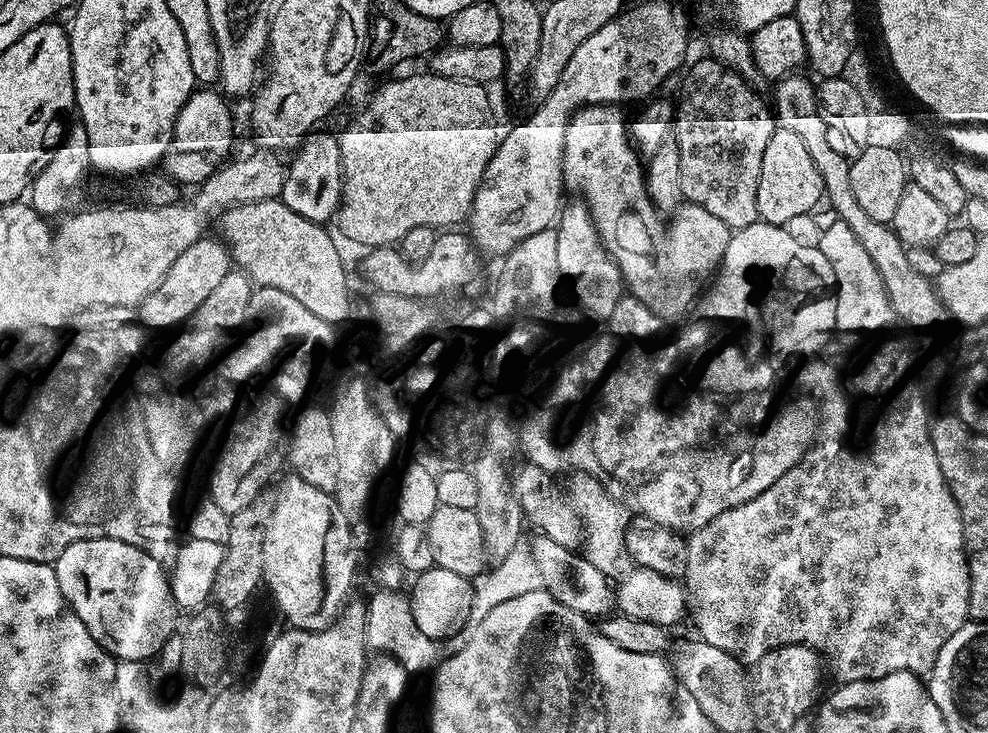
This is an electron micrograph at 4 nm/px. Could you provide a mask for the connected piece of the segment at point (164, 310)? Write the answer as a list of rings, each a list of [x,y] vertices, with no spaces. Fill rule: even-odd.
[[[212,234],[201,236],[198,242],[194,242],[194,246],[190,246],[190,250],[182,250],[182,254],[178,254],[178,262],[170,266],[166,278],[162,278],[162,282],[153,292],[146,294],[146,298],[138,306],[140,323],[148,330],[172,327],[175,329],[183,325],[233,268],[232,256],[225,241],[215,235],[212,237]]]

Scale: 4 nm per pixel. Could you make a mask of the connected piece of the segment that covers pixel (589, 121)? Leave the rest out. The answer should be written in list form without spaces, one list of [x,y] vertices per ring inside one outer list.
[[[588,104],[585,108],[580,108],[574,115],[568,119],[566,126],[566,134],[564,135],[564,149],[562,150],[560,170],[564,175],[564,187],[569,193],[577,192],[579,199],[582,201],[588,213],[592,216],[592,221],[596,223],[596,232],[600,235],[600,245],[612,257],[613,262],[618,266],[620,276],[624,280],[624,287],[627,291],[641,303],[645,304],[654,315],[659,316],[661,321],[668,322],[668,320],[676,320],[680,315],[687,313],[689,309],[697,303],[698,297],[705,291],[706,282],[711,281],[716,275],[716,269],[720,267],[722,258],[726,254],[726,246],[730,242],[733,234],[733,229],[726,226],[726,222],[722,222],[720,218],[714,218],[714,214],[709,214],[707,210],[702,210],[702,206],[693,204],[691,206],[684,206],[679,209],[678,214],[671,217],[672,220],[668,225],[664,225],[661,213],[656,211],[655,206],[652,205],[652,200],[648,197],[647,182],[645,180],[646,168],[642,163],[641,153],[638,151],[631,135],[630,124],[624,116],[619,107],[615,104]]]

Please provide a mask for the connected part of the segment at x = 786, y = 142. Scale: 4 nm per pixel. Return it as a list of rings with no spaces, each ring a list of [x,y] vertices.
[[[777,127],[776,133],[770,138],[766,146],[766,154],[762,154],[762,174],[758,174],[758,217],[765,224],[791,225],[791,220],[804,216],[824,196],[822,174],[814,170],[814,161],[802,146],[798,134],[790,134],[790,130]]]

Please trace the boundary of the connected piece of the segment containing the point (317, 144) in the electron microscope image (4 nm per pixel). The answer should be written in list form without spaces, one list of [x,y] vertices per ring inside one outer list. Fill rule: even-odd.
[[[316,130],[305,136],[304,141],[295,149],[292,161],[287,161],[284,185],[279,199],[286,206],[316,224],[327,225],[340,208],[342,192],[342,164],[340,162],[340,141],[335,135],[330,136],[324,130]]]

